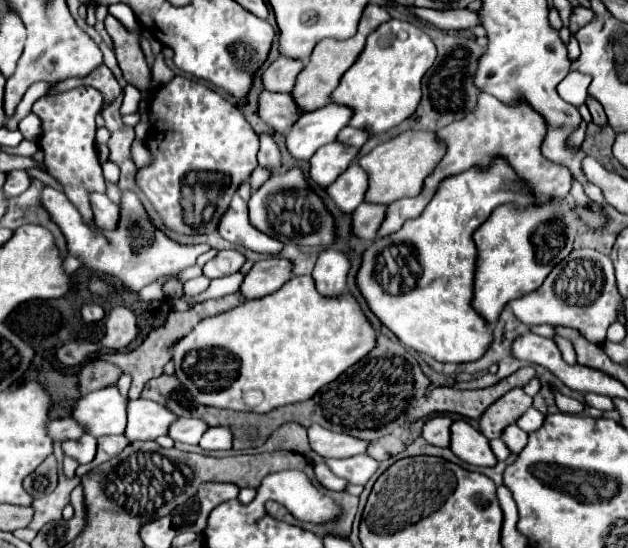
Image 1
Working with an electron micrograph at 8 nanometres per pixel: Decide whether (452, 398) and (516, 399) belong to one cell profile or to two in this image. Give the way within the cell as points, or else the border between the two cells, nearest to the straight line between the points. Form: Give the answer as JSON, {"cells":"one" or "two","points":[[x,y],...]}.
{"cells":"two","points":[[477,423],[486,412],[486,409],[498,401],[500,397],[503,397],[512,389],[523,388]]}

